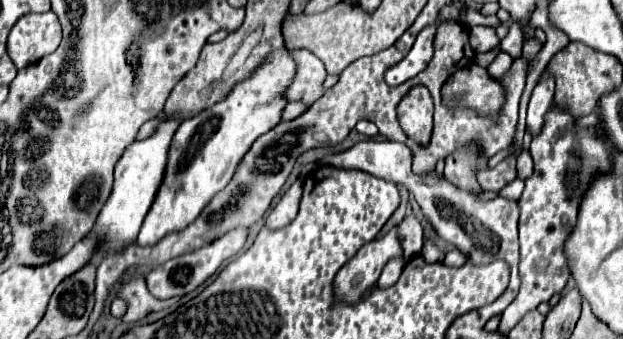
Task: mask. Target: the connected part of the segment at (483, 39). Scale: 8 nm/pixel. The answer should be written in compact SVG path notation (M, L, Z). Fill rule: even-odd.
M476 25L469 29L469 39L472 39L472 49L476 51L476 53L482 53L482 51L490 51L490 49L494 49L498 43L500 43L500 39L496 37L496 33L494 33L494 27Z

